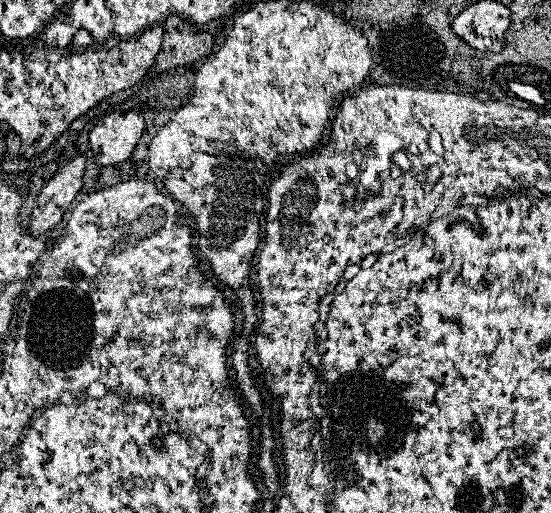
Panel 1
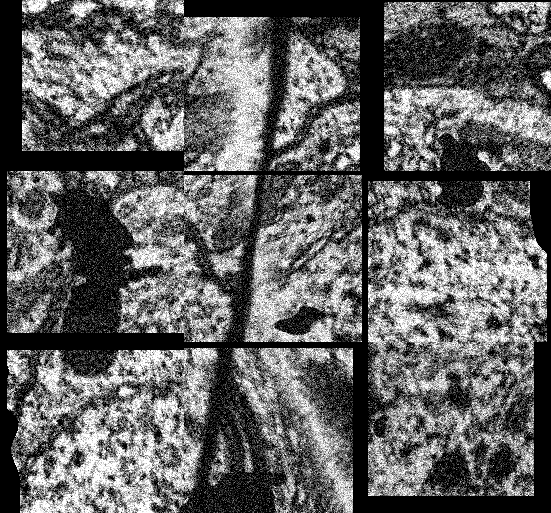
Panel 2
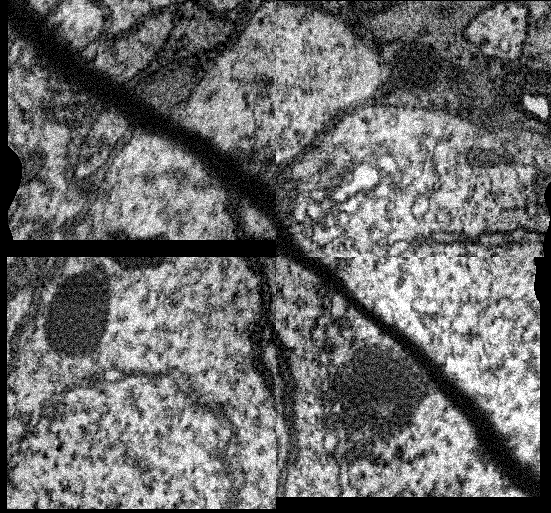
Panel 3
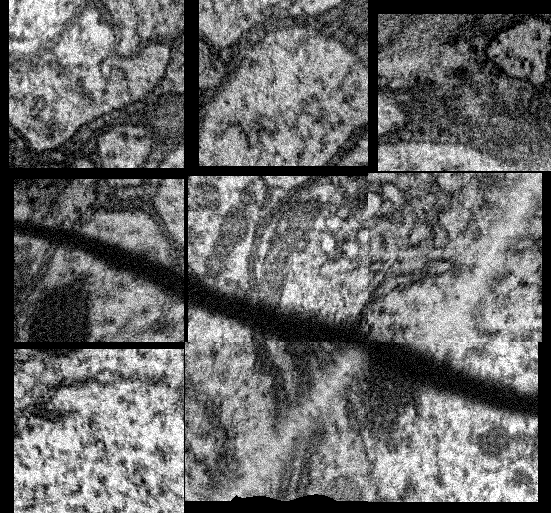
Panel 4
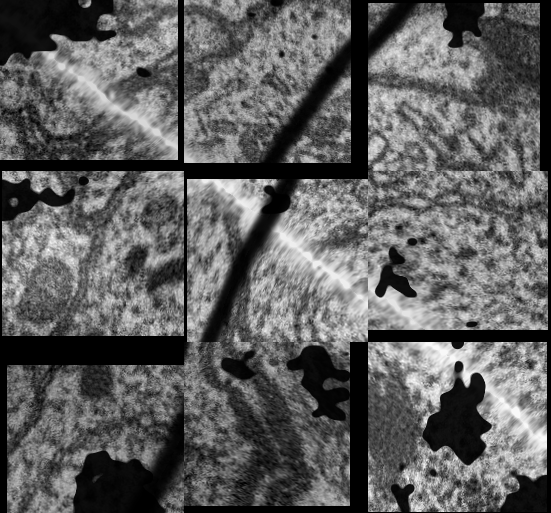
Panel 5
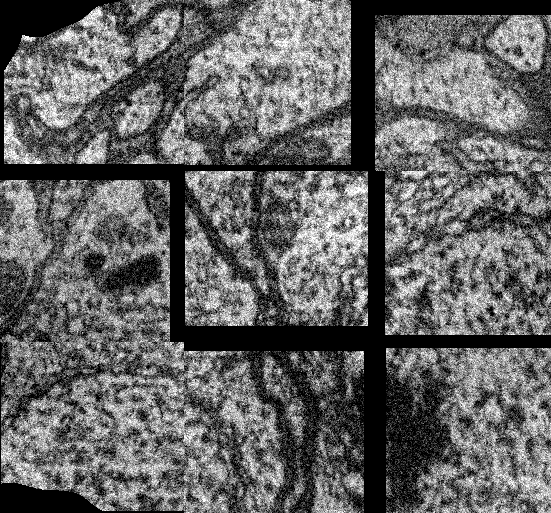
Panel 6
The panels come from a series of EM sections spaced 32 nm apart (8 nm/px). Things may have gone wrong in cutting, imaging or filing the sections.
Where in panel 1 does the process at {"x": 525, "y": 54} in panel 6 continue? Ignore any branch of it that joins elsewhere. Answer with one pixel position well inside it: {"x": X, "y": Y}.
{"x": 482, "y": 27}

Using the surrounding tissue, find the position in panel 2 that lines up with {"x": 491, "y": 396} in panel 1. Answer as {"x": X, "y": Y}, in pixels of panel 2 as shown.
{"x": 478, "y": 355}

